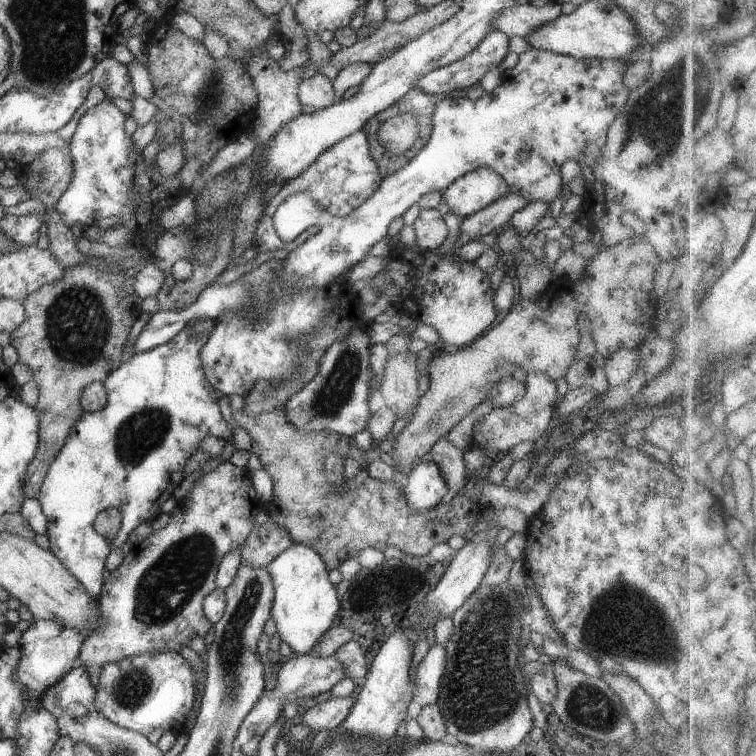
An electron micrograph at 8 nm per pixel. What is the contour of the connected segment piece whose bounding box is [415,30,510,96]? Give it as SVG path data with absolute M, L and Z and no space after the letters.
M492 30L476 45L472 52L463 56L460 60L447 64L446 66L434 69L432 72L426 73L415 85L415 88L420 88L425 93L432 93L433 95L446 96L450 95L454 90L464 90L476 84L486 72L491 71L492 68L504 60L506 55L510 52L508 50L508 42L510 37L503 32Z

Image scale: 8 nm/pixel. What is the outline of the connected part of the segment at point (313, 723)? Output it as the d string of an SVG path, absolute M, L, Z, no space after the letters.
M356 692L346 697L332 697L326 702L310 707L299 724L308 724L311 728L310 739L317 740L330 729L340 726L350 714L355 703Z

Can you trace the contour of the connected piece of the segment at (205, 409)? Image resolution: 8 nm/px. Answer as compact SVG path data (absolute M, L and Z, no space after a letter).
M209 318L194 323L193 325L186 325L172 340L166 341L156 348L134 353L130 359L121 363L118 368L115 368L103 382L107 394L105 405L97 411L91 413L84 411L82 413L82 416L73 424L63 447L58 451L58 454L46 471L46 476L44 477L42 488L40 488L37 499L40 501L42 512L48 521L46 535L50 542L49 550L54 553L54 556L57 556L62 561L62 564L68 569L68 572L73 574L76 580L79 580L80 584L82 584L96 600L104 582L102 576L104 576L106 558L110 552L112 552L110 541L107 541L101 534L97 533L96 529L93 527L96 515L105 508L117 508L123 516L121 521L122 528L124 528L124 534L130 534L134 528L140 526L143 522L151 523L152 520L155 520L162 514L160 506L162 506L168 498L173 496L174 489L185 479L184 472L186 472L186 464L188 464L188 460L198 452L202 440L207 436L221 435L225 441L234 446L232 424L226 422L224 418L222 418L220 407L218 406L219 396L213 385L211 385L210 381L206 378L204 369L202 368L202 361L199 358L201 348L206 344L206 341L210 338L214 330L216 330L216 321Z

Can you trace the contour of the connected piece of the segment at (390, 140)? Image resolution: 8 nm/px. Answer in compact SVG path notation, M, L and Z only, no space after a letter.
M412 113L392 115L377 130L378 142L392 155L403 155L418 140L419 124Z

